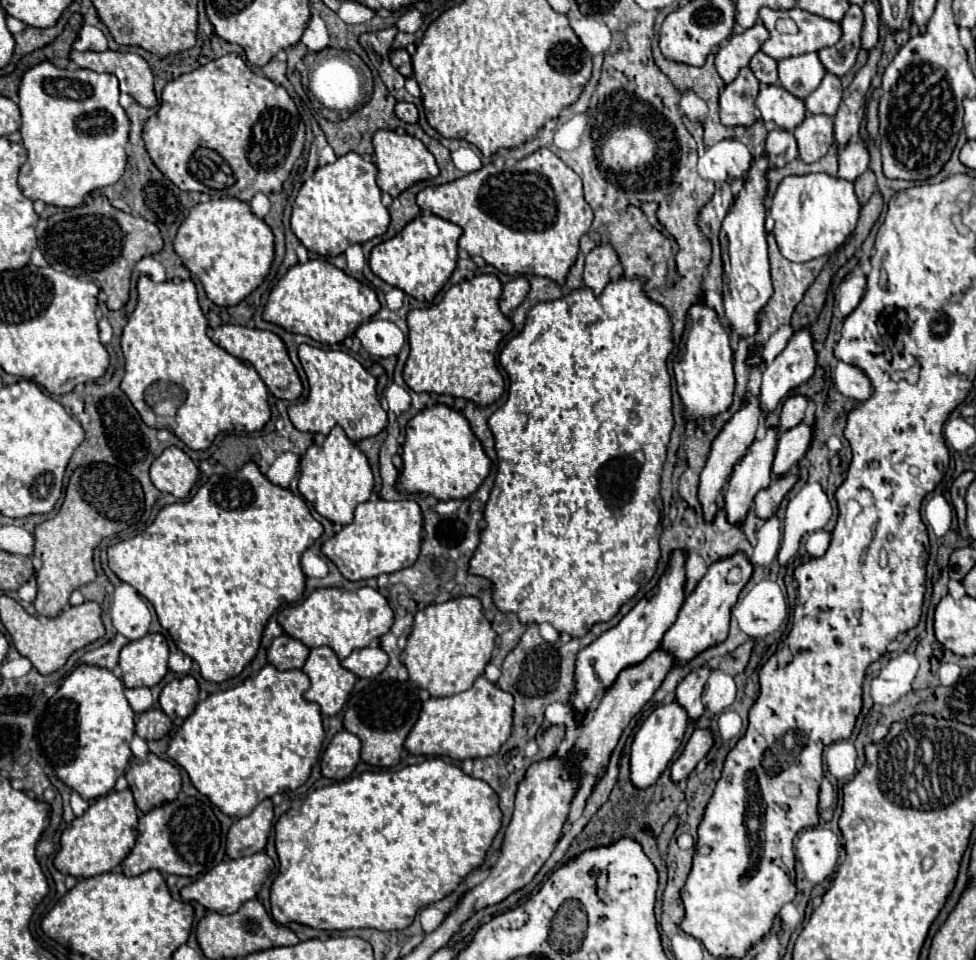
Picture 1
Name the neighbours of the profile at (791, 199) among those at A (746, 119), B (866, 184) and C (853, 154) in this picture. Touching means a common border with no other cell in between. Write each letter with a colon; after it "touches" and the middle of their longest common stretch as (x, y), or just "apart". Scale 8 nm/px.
A: apart
B: touches (856, 195)
C: touches (844, 179)

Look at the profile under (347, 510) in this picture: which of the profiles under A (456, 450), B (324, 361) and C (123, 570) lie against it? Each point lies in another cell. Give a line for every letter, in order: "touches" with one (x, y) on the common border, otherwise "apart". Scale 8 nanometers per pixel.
A: apart
B: touches (343, 431)
C: touches (304, 500)

